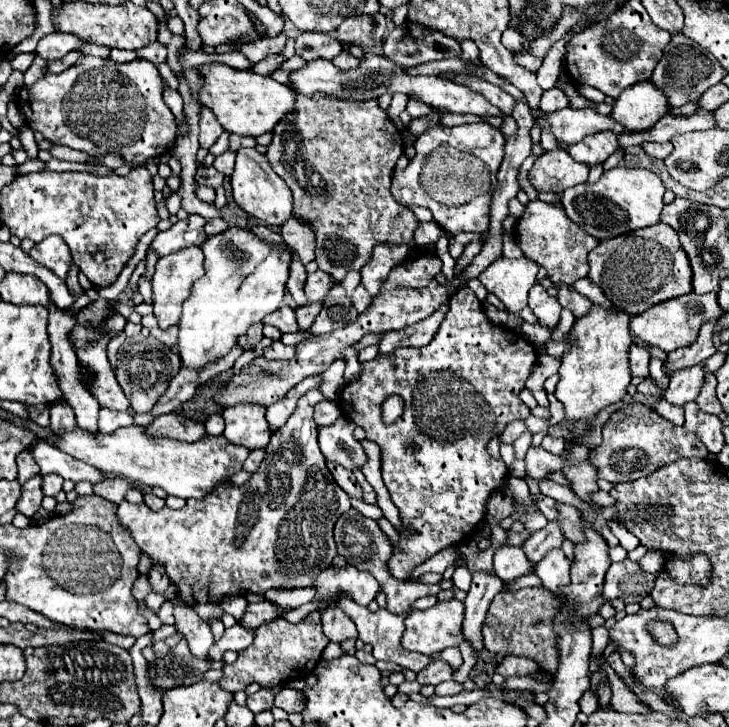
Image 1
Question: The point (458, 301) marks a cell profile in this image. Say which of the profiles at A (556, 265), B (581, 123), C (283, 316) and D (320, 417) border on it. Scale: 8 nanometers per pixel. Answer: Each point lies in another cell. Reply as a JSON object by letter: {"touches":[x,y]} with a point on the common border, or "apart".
{"A":"apart","B":"apart","C":"apart","D":{"touches":[340,408]}}

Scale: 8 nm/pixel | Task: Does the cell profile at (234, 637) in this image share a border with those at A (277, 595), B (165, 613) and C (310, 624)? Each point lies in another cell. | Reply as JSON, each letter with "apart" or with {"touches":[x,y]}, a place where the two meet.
{"A":"apart","B":"apart","C":{"touches":[250,644]}}

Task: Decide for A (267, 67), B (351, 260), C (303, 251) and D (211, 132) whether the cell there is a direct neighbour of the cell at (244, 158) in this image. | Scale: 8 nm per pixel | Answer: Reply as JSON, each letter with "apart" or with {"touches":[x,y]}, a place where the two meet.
{"A":"apart","B":{"touches":[283,180]},"C":{"touches":[286,220]},"D":"apart"}

